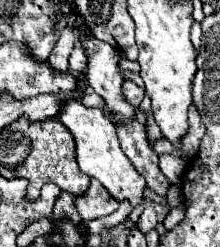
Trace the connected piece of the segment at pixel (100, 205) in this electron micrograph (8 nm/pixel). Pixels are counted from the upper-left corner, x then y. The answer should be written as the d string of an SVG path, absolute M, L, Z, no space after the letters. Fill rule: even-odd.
M92 181L88 191L76 197L74 203L84 223L98 217L106 217L118 209L118 201L114 201L114 197L110 197L110 193L106 193L106 189L98 185L98 181Z

